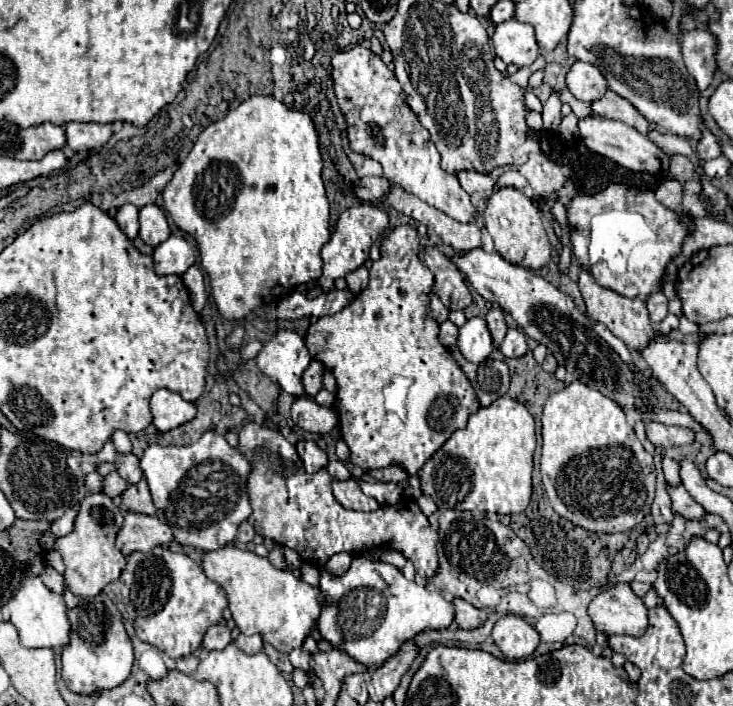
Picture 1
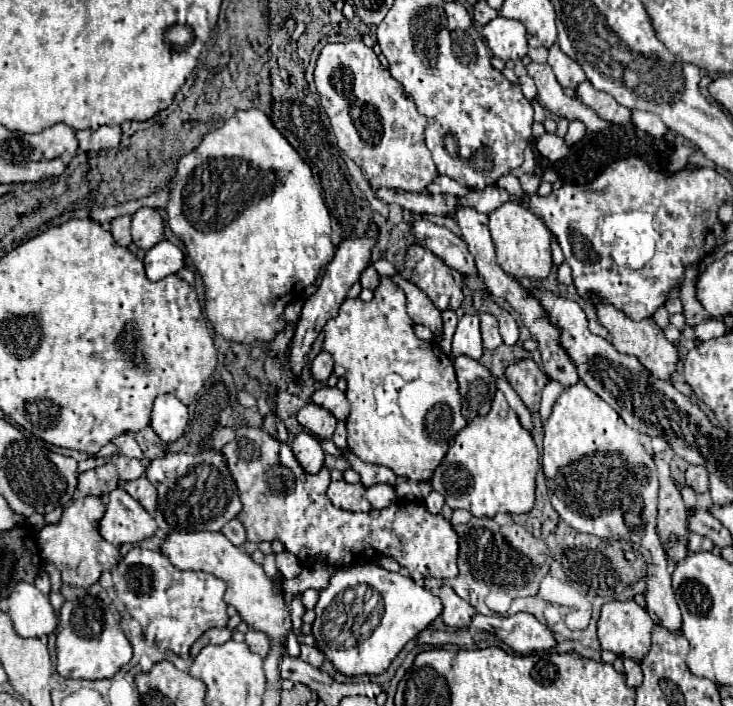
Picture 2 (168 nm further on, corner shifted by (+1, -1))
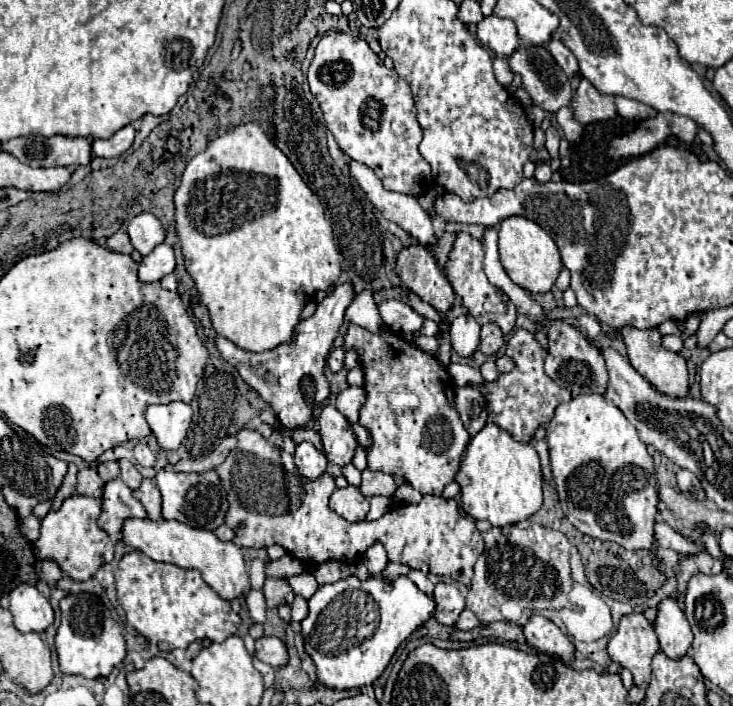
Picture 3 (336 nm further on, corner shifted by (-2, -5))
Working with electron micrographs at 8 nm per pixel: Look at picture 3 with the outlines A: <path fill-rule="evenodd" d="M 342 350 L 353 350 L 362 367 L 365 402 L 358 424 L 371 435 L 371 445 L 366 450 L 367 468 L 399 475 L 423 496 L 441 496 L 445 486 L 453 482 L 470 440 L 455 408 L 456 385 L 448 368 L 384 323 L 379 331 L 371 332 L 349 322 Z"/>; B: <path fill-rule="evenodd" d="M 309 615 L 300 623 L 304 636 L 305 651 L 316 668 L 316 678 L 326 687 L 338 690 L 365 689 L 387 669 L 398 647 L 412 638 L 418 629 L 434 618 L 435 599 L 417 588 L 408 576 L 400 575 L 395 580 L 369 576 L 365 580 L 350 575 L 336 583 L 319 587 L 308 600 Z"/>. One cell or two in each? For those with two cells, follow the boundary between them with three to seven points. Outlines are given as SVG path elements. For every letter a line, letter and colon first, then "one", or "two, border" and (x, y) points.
A: one
B: one

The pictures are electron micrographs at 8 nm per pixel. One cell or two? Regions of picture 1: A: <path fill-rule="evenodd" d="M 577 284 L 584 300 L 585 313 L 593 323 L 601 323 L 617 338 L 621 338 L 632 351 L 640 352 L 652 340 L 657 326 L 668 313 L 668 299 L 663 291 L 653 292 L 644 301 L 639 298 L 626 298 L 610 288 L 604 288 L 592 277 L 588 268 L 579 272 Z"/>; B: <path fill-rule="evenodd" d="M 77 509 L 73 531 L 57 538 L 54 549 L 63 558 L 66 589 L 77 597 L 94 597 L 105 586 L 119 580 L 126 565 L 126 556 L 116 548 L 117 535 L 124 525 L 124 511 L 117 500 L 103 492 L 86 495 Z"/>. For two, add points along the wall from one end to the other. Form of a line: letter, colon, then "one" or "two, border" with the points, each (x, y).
A: two, border (644, 300), (649, 320), (656, 326)
B: one

